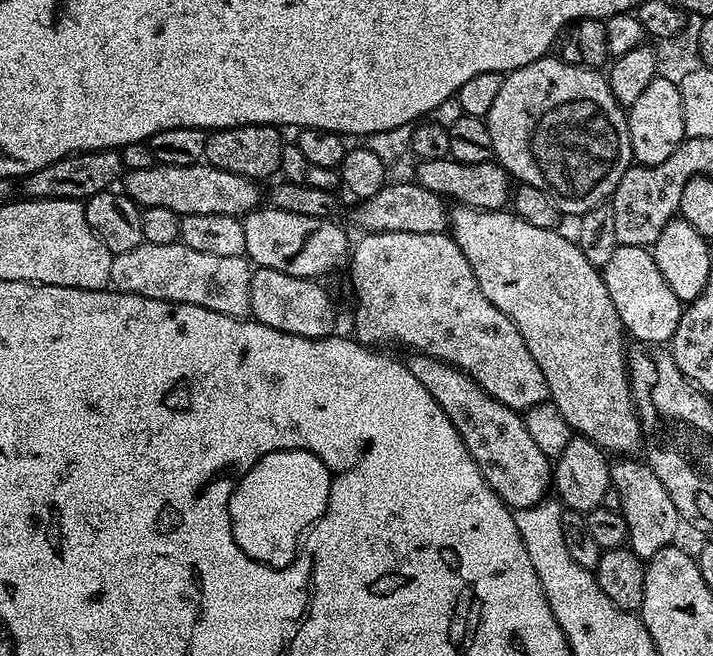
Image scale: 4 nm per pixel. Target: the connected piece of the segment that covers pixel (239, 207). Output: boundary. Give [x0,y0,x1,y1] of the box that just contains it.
[122,162,261,218]

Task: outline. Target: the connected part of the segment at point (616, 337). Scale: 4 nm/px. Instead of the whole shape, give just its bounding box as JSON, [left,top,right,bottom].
[450,206,642,454]

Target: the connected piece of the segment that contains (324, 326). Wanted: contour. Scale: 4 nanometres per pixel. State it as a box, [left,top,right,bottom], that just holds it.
[250,268,336,338]

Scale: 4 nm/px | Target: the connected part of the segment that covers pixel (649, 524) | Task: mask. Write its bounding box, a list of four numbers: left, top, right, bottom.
[610,458,682,562]

